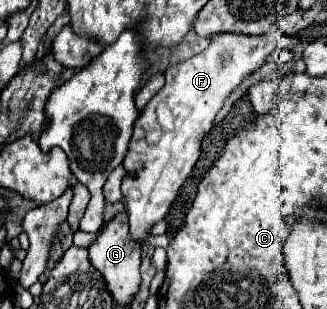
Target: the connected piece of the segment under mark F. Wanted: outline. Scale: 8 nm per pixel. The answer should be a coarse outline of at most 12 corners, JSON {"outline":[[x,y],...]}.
{"outline":[[219,34],[165,70],[121,192],[145,244],[223,100],[297,36]]}

